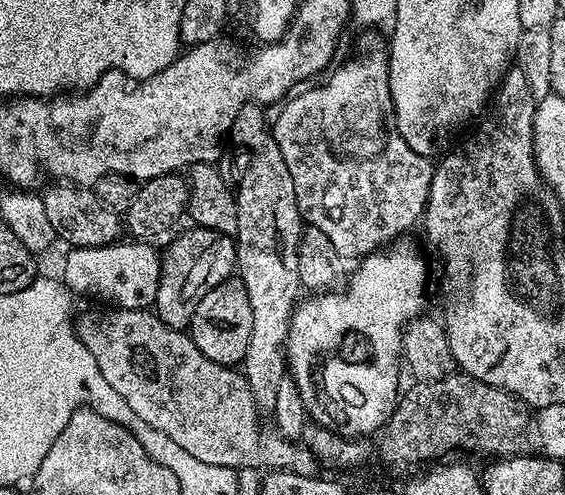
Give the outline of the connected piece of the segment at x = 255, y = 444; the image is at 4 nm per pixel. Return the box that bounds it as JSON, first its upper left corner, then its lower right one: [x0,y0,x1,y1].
[83,309,319,475]

